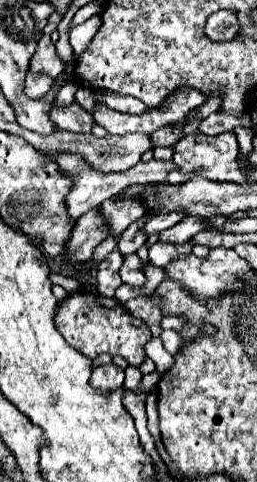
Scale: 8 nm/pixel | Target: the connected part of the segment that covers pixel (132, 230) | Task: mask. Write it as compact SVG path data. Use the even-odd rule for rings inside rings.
M139 220L137 224L131 224L131 226L121 234L121 240L117 242L117 250L121 252L121 256L133 254L133 252L137 252L137 248L139 248L141 244L145 244L147 236L141 236L139 228L141 228L141 220Z

